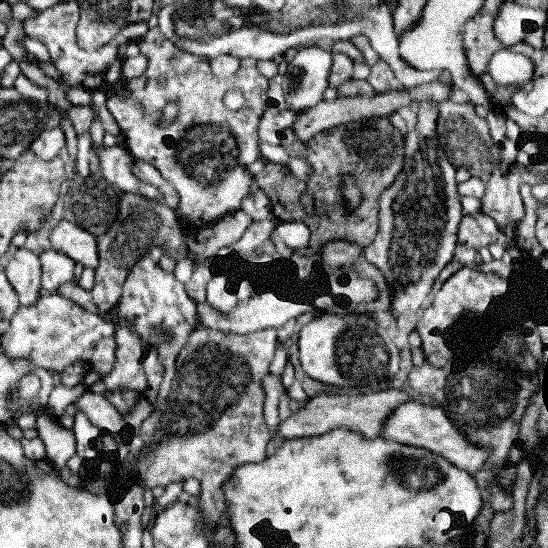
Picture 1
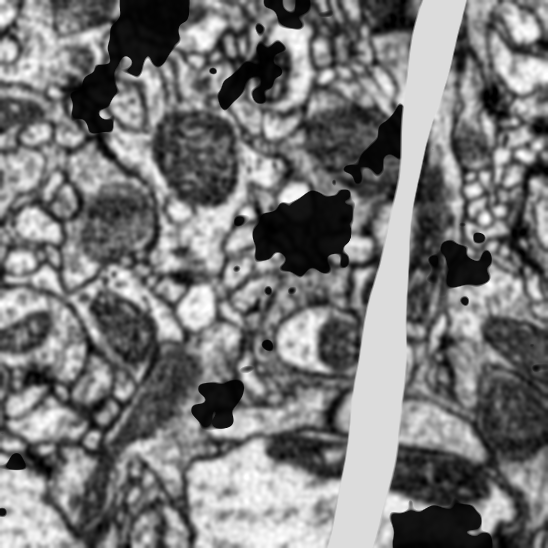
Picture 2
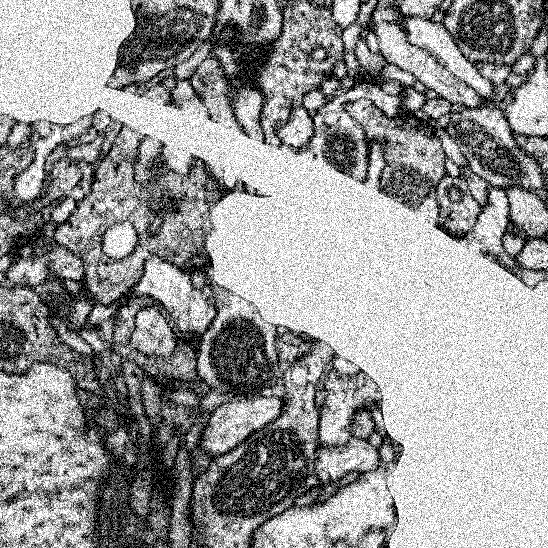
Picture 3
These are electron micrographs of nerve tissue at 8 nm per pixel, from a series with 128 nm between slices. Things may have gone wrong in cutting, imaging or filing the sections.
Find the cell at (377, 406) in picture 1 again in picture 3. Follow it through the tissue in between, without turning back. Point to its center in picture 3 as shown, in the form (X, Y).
(360, 456)

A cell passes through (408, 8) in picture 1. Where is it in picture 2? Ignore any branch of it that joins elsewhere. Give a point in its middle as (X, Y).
(427, 233)

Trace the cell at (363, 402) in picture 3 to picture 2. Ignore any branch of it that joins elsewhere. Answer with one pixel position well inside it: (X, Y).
(122, 322)

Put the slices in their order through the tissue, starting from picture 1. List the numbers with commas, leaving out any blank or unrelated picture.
1, 2, 3

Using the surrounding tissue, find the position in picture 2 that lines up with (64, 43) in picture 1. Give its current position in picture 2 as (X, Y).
(40, 38)

